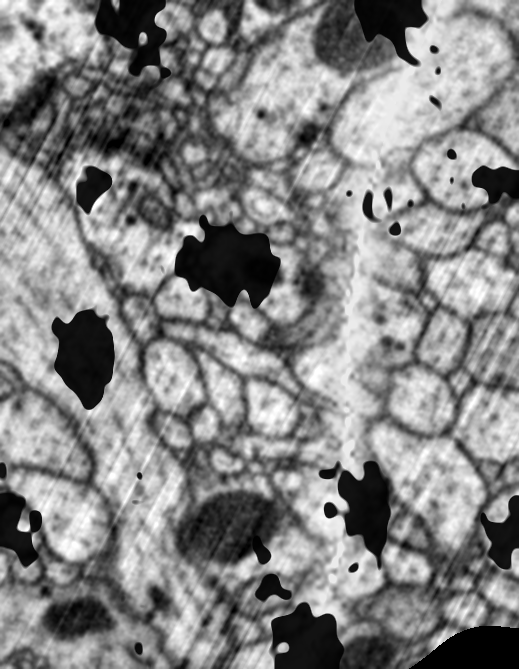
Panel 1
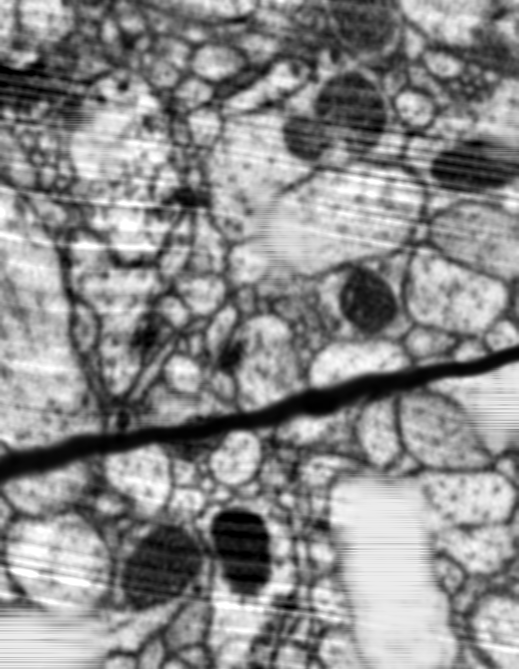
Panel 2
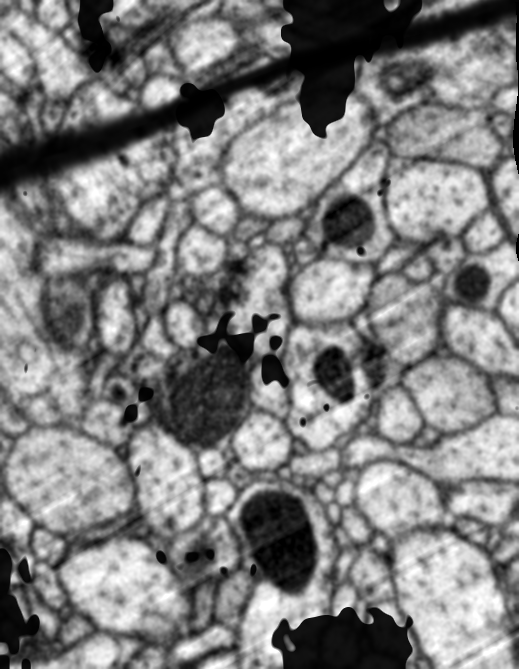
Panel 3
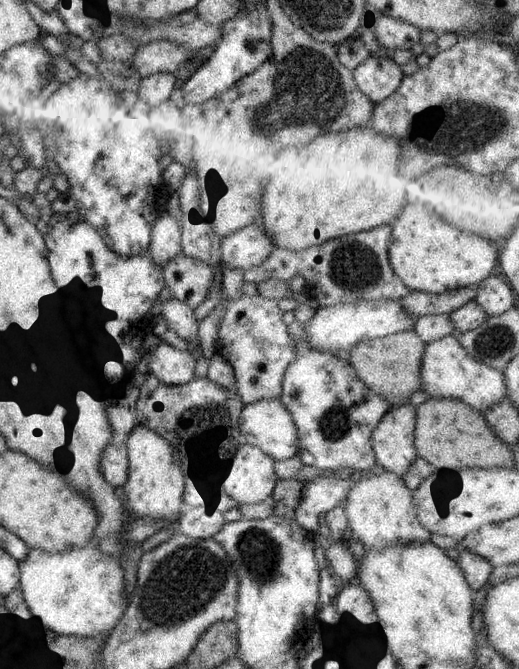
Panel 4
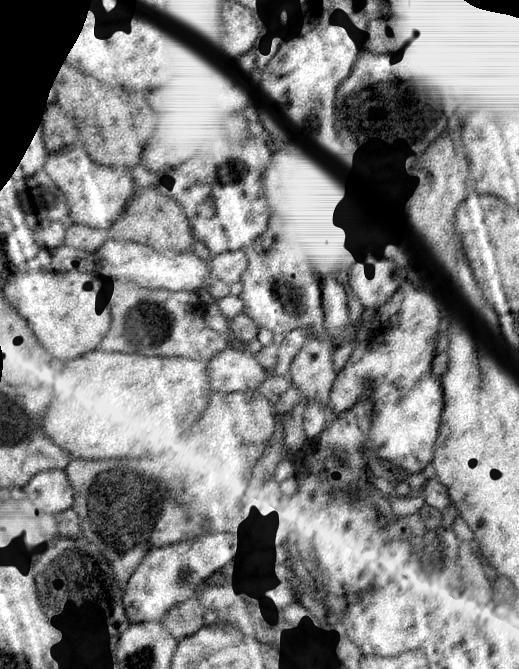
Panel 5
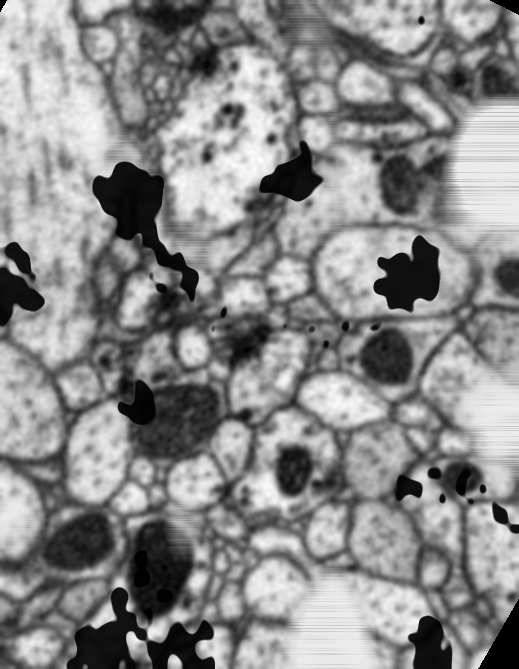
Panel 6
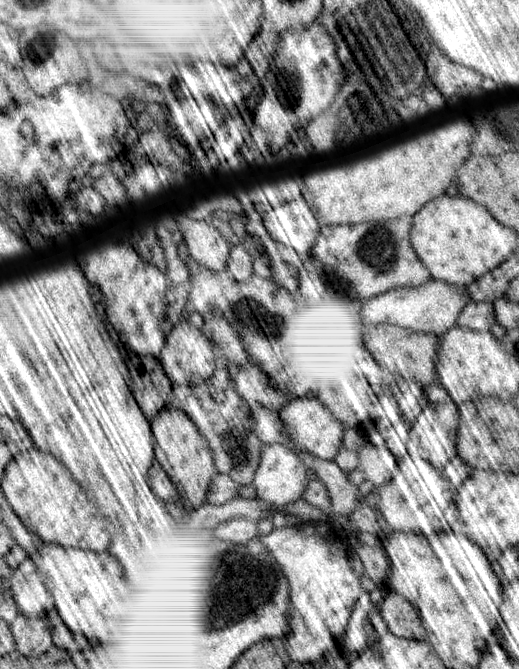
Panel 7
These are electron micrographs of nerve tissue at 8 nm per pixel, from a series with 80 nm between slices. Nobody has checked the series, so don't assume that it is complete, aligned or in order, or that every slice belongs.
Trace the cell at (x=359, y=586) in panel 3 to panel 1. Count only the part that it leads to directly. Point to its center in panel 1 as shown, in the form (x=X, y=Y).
(x=408, y=530)

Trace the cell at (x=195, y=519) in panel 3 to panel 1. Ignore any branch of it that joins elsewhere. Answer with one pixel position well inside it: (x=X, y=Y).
(x=170, y=368)

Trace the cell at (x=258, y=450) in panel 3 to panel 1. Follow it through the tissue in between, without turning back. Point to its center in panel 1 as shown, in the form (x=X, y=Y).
(x=272, y=412)

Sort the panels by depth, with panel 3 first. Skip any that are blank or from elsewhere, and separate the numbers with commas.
3, 6, 2, 4, 5, 7, 1

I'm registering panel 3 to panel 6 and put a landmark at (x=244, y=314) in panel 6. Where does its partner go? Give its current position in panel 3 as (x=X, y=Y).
(x=203, y=261)

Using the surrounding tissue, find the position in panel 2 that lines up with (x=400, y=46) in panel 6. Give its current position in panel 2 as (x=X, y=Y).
(x=244, y=9)

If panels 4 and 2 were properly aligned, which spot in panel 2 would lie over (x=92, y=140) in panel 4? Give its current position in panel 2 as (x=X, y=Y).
(x=110, y=141)

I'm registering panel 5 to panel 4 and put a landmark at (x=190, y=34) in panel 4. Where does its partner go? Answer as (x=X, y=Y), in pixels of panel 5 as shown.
(x=211, y=601)

